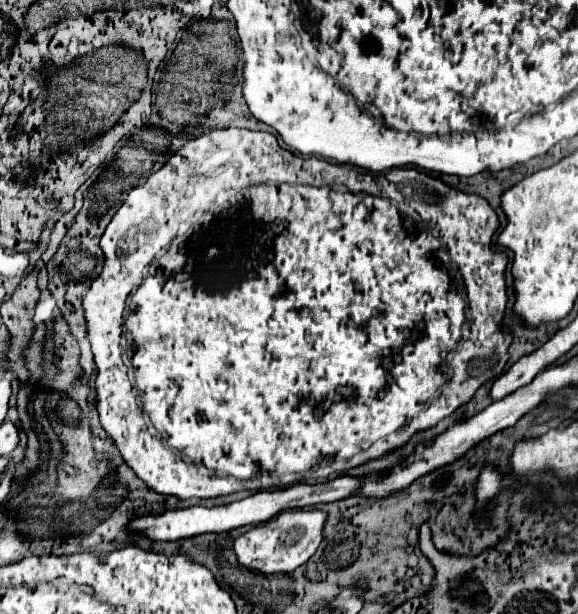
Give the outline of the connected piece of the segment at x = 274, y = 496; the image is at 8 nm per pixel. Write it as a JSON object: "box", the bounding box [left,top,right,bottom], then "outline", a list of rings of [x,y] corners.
{"box":[130,475,364,541],"outline":[[[338,475],[330,481],[324,483],[296,483],[292,487],[286,489],[274,489],[274,491],[258,491],[254,495],[250,495],[248,499],[236,501],[236,503],[228,503],[222,507],[186,507],[186,509],[176,509],[176,511],[166,511],[162,515],[144,515],[140,519],[134,519],[130,523],[130,529],[144,533],[146,537],[154,539],[154,541],[178,541],[184,537],[194,537],[194,535],[202,535],[202,533],[224,533],[224,531],[232,531],[244,525],[258,525],[264,523],[268,519],[272,519],[274,515],[286,511],[286,509],[296,509],[296,507],[310,507],[310,505],[320,505],[320,503],[328,503],[328,501],[338,501],[338,499],[346,499],[348,493],[352,493],[352,489],[356,489],[356,485],[360,485],[364,477],[354,477],[354,475]]]}

